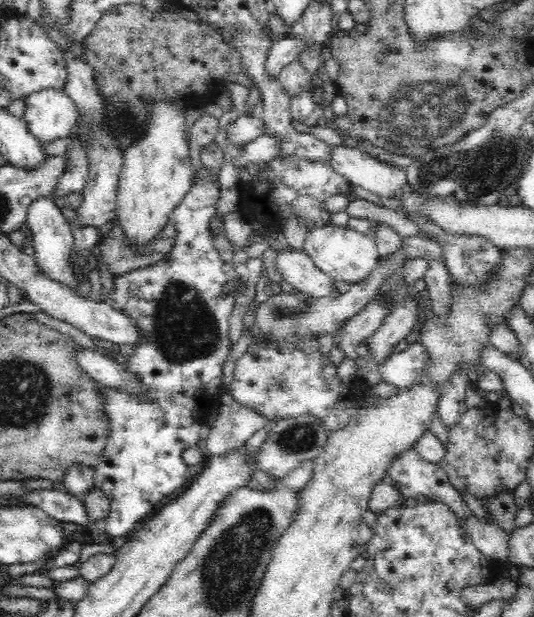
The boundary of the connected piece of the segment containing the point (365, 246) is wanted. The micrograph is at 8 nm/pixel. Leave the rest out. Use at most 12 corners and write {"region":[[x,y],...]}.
{"region":[[311,227],[304,251],[331,280],[360,283],[379,266],[375,238]]}

